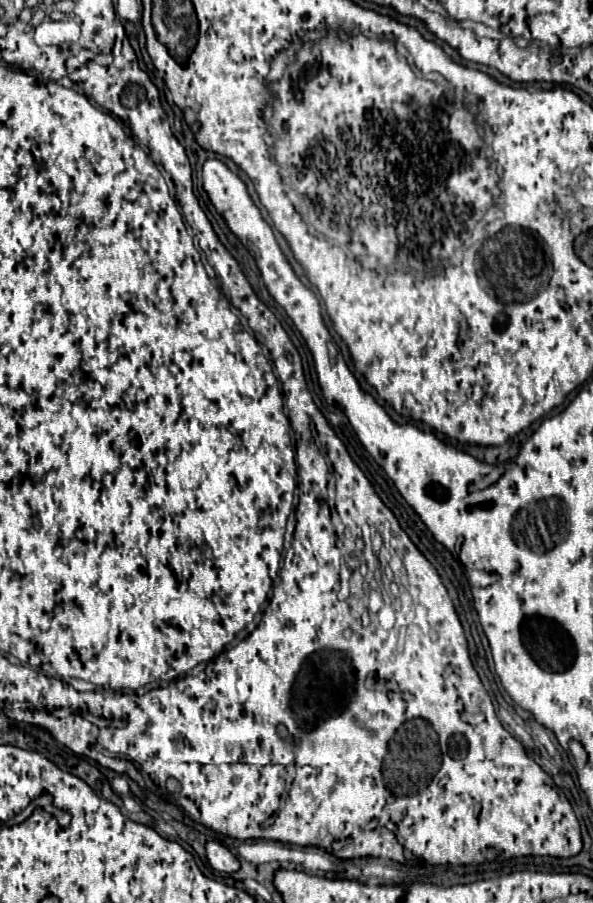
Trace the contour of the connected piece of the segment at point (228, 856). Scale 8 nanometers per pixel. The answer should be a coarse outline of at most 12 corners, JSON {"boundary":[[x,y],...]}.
{"boundary":[[208,842],[214,870],[236,872],[236,856],[222,844]]}

